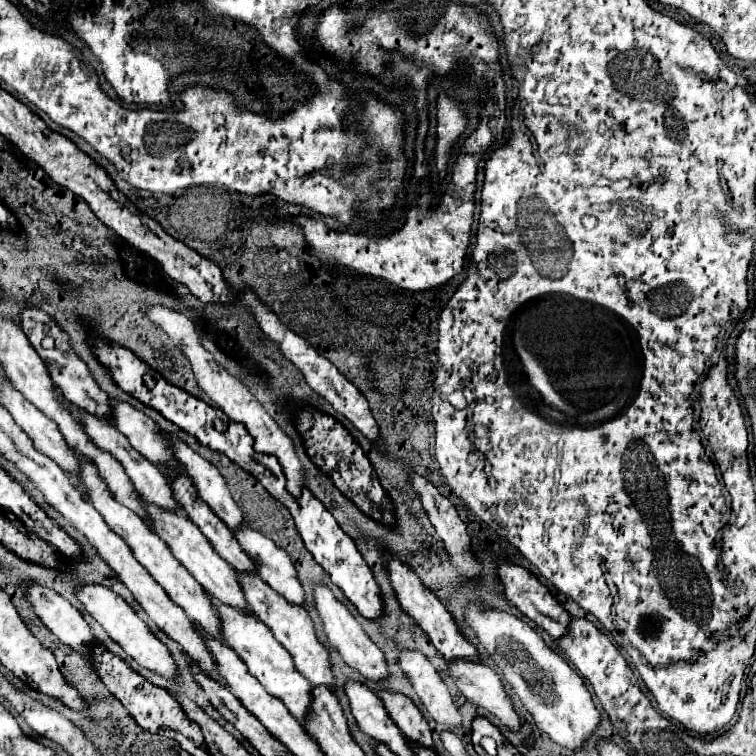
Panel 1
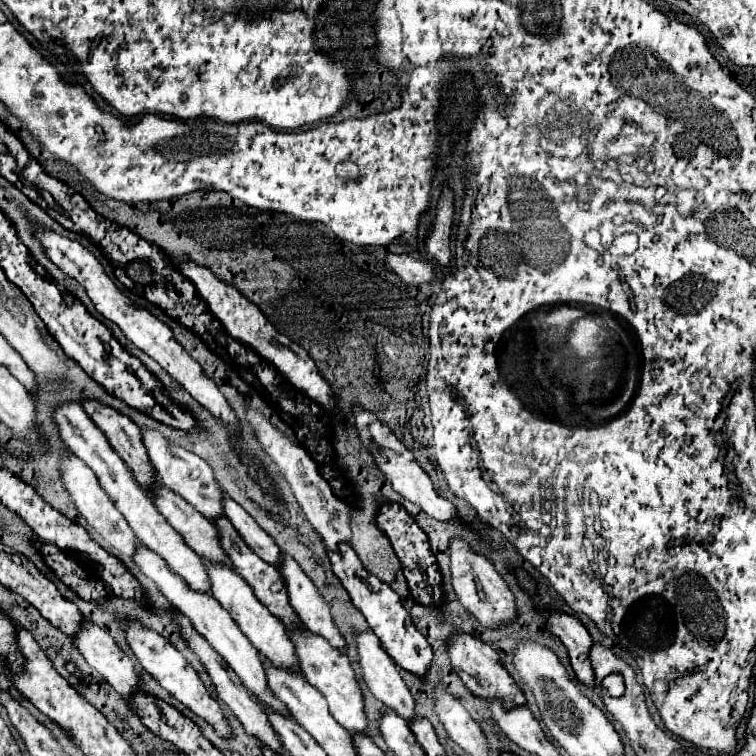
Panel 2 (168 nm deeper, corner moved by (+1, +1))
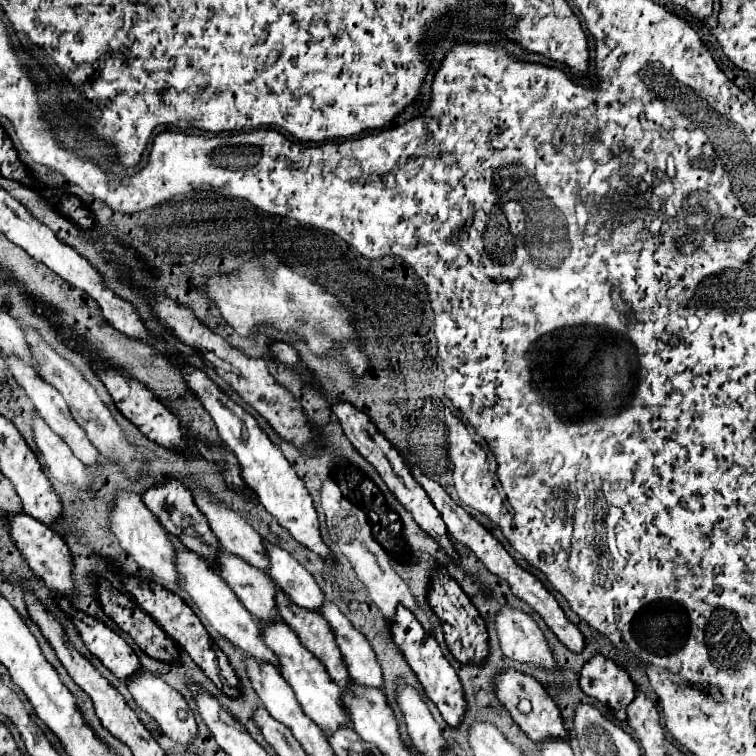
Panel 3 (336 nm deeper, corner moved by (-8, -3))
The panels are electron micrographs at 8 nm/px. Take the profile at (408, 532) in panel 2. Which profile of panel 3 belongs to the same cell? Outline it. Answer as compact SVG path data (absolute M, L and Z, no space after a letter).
M440 567L436 571L436 575L438 577L434 579L434 585L430 589L428 601L430 601L432 609L436 611L436 615L442 621L444 637L446 637L446 645L448 645L450 653L460 663L476 661L476 665L482 665L484 663L484 657L488 657L488 631L486 631L484 619L480 617L478 609L470 603L470 599L466 597L466 593L458 587L458 583L448 577L448 573L446 573L444 567Z

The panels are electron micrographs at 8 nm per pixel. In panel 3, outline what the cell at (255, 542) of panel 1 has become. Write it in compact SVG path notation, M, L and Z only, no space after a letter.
M326 599L324 609L320 609L320 613L336 633L338 647L344 655L350 677L364 687L384 689L380 663L376 661L376 653L372 651L366 637L352 627L352 623L340 613L340 609L332 601Z

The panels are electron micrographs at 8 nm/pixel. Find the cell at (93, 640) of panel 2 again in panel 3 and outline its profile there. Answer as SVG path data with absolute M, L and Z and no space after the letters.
M140 669L132 679L126 681L128 683L128 689L134 697L134 701L162 727L162 731L176 743L182 743L182 745L190 745L194 743L194 739L198 737L198 725L196 725L196 719L194 719L194 713L190 711L186 699L176 691L172 689L168 683L164 683L162 679L158 679L156 675Z

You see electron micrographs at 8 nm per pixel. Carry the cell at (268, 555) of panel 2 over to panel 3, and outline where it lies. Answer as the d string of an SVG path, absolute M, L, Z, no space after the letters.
M266 543L270 555L268 575L280 587L286 597L290 597L298 607L308 611L320 611L324 605L324 593L316 585L314 577L286 551Z

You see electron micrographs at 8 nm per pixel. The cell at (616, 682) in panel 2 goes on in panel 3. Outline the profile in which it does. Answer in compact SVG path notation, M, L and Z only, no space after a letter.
M596 655L584 665L580 689L614 711L618 721L626 721L626 707L636 697L636 685L628 673L602 655Z

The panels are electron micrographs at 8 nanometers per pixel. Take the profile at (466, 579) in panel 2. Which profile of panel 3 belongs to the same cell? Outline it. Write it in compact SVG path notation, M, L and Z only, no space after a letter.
M504 605L496 615L496 631L506 657L518 663L532 663L546 671L558 669L544 633L530 615Z

